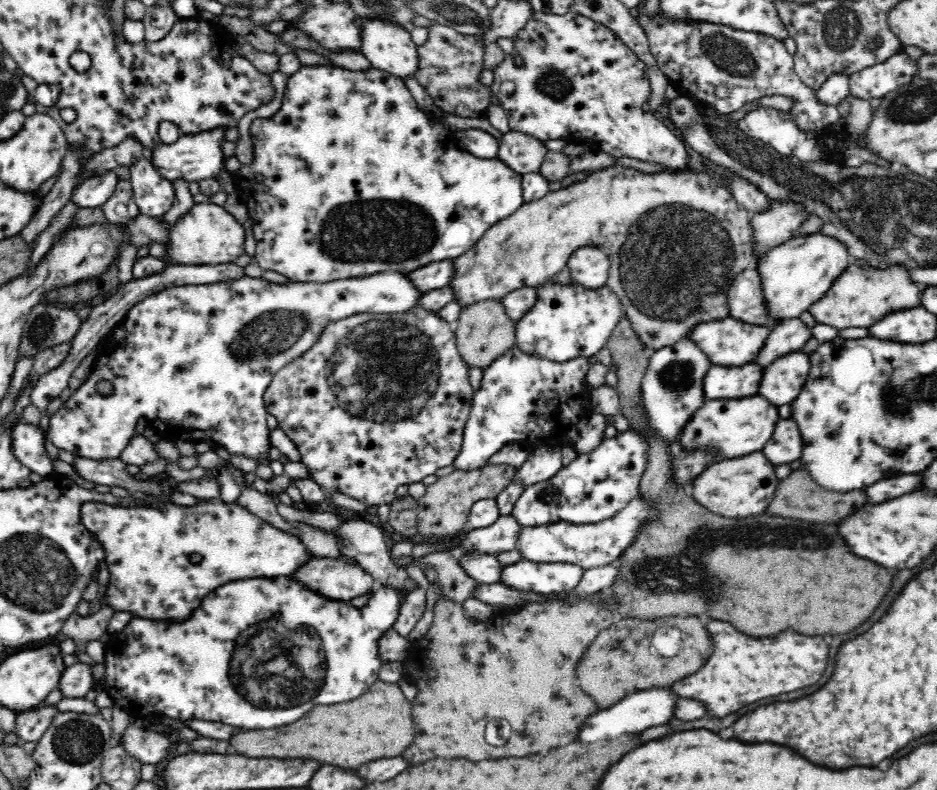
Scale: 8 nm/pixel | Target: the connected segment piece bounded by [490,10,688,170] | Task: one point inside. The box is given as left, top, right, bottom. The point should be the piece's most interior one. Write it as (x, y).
(579, 82)

